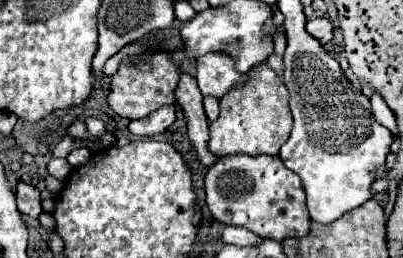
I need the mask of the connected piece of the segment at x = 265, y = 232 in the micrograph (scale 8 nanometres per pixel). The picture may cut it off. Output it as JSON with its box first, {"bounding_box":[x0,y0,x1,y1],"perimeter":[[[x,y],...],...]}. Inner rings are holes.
{"bounding_box":[205,154,309,242],"perimeter":[[[235,154],[219,158],[205,176],[207,206],[215,220],[243,226],[261,238],[283,242],[285,238],[303,238],[309,234],[309,212],[301,178],[287,170],[279,156]]]}

